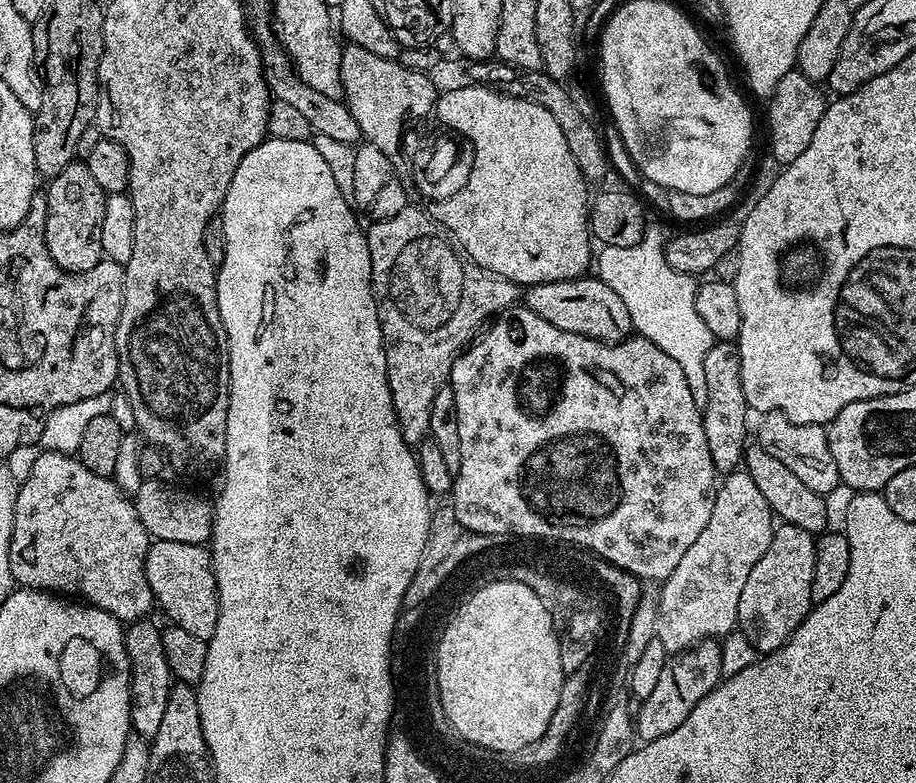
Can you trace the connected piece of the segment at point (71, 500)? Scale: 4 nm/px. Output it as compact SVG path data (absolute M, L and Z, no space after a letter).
M44 450L36 456L34 470L30 470L30 474L22 481L18 490L18 502L14 511L14 534L10 538L10 570L14 570L17 585L34 588L41 592L67 594L69 597L79 598L91 607L106 610L115 620L121 622L142 620L149 615L148 611L154 608L154 597L150 590L150 582L146 582L146 570L144 569L149 543L148 531L146 526L142 526L142 518L138 518L138 510L133 497L122 492L112 477L94 474L94 470L90 470L79 458L67 452Z

